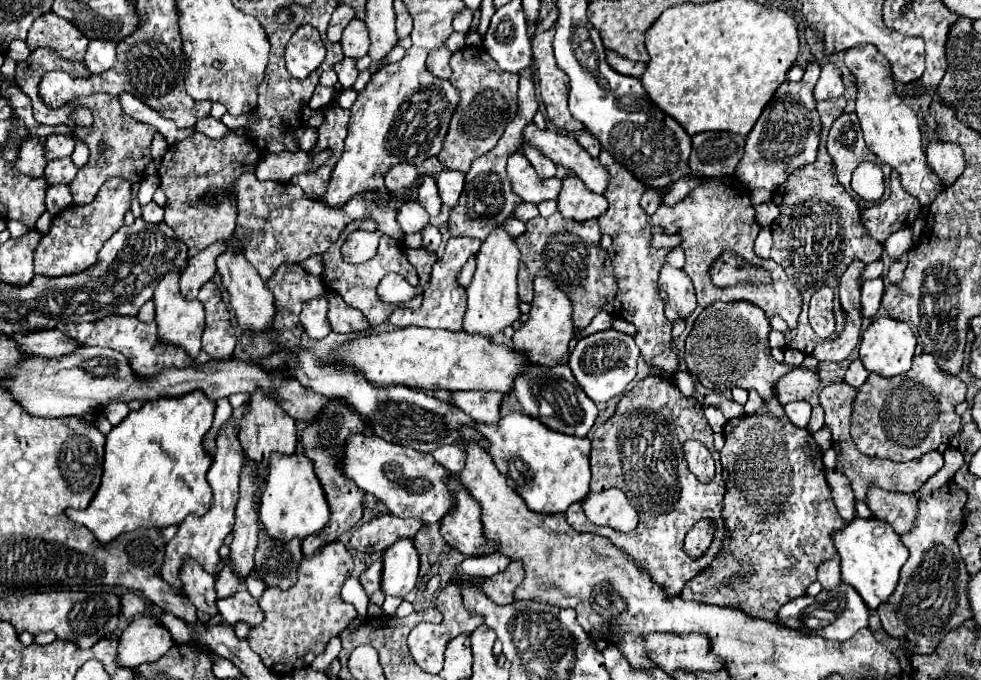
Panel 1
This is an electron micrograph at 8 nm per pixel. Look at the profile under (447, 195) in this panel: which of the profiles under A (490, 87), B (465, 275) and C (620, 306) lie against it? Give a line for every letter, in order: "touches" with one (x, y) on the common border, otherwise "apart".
A: touches (455, 170)
B: apart
C: apart

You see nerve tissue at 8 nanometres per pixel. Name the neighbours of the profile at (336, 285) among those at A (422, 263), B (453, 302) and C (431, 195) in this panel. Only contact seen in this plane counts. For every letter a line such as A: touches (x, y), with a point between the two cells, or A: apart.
A: touches (411, 265)
B: touches (392, 312)
C: apart

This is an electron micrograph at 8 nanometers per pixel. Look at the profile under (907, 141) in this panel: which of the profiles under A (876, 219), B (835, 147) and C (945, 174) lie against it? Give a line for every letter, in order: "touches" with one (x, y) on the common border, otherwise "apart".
A: touches (905, 190)
B: touches (863, 136)
C: touches (931, 168)

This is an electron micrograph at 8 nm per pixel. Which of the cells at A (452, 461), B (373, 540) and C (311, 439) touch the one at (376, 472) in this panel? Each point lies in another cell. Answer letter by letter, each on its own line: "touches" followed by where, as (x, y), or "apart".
A: touches (440, 465)
B: touches (407, 517)
C: touches (340, 458)

